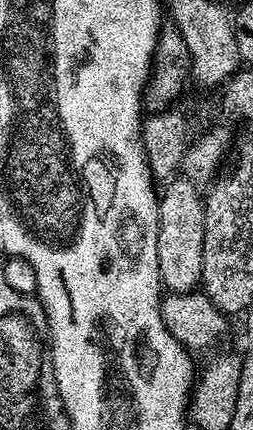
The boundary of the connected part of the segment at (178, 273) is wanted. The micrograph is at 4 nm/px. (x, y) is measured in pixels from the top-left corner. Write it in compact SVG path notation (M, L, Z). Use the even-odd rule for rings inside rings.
M183 176L173 177L168 184L169 186L159 195L158 272L165 291L191 294L200 286L202 276L204 198L196 191L199 190L197 183Z

